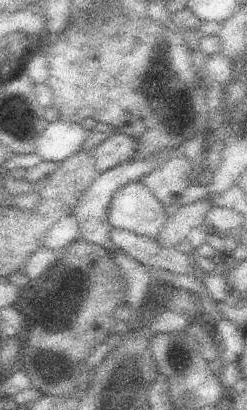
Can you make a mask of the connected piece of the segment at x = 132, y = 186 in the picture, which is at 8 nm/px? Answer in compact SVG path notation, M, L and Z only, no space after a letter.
M142 180L128 182L117 190L108 210L108 221L112 227L154 239L161 232L170 214L169 208L165 208L157 200Z

